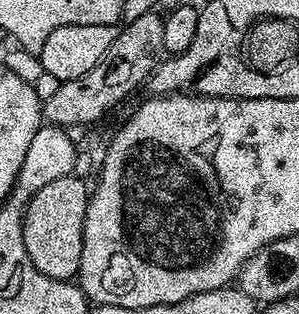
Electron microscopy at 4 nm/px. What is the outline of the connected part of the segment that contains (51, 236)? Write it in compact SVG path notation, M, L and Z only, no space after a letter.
M73 173L58 177L58 181L50 181L34 193L34 197L24 208L24 244L30 261L34 261L34 269L38 273L46 273L51 279L72 281L79 276L82 261L82 237L84 236L84 222L90 194L89 184L79 179L79 174Z

